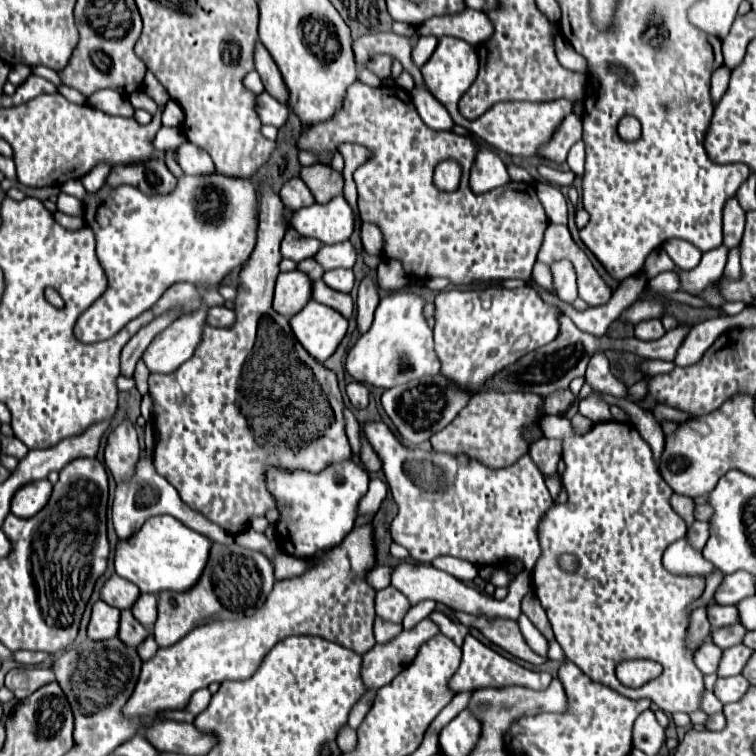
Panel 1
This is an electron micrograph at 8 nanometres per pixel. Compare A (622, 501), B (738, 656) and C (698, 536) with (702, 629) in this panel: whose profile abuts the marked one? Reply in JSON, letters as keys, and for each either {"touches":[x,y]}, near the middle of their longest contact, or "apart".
{"A":{"touches":[687,635]},"B":"apart","C":"apart"}

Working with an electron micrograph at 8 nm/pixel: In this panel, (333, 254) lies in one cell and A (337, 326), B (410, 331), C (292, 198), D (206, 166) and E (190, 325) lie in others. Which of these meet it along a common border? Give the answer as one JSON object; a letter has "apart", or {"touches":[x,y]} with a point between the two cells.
{"A":"apart","B":"apart","C":"apart","D":"apart","E":"apart"}

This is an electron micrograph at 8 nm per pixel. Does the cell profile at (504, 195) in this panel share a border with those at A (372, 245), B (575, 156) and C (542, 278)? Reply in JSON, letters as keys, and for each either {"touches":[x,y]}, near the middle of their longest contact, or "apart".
{"A":{"touches":[380,233]},"B":"apart","C":{"touches":[532,268]}}

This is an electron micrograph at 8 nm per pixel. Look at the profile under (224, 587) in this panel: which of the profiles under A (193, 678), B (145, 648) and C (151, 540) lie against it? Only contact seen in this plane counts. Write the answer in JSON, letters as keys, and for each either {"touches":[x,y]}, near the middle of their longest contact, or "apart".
{"A":{"touches":[204,624]},"B":{"touches":[154,638]},"C":{"touches":[197,579]}}

